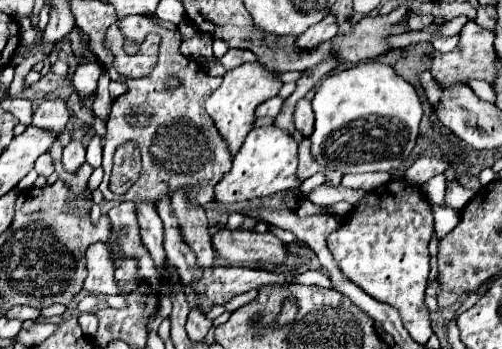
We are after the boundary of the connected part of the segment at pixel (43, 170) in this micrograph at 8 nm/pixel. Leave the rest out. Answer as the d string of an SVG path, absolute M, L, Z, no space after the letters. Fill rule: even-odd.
M46 153L46 155L38 157L38 159L36 159L36 167L34 167L34 169L36 169L36 173L38 173L38 175L44 175L44 177L48 177L48 175L54 171L50 155Z

